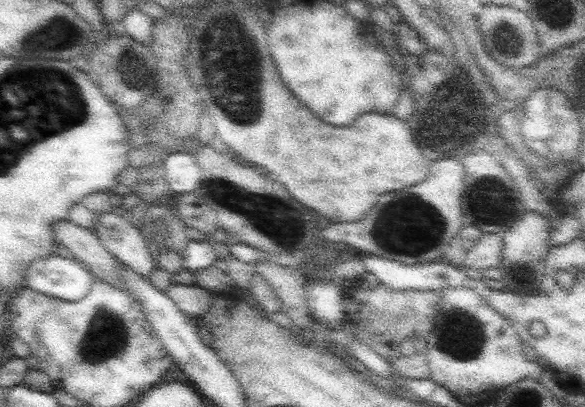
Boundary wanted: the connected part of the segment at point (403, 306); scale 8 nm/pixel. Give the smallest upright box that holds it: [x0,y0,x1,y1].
[343,281,443,365]

